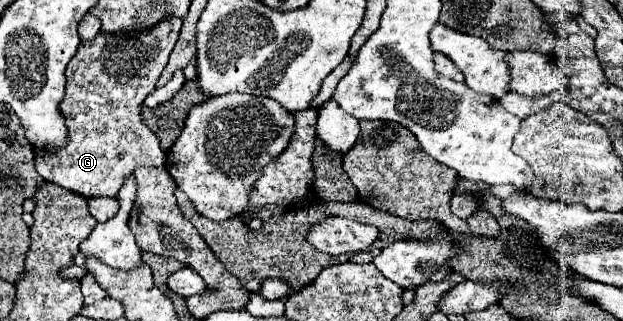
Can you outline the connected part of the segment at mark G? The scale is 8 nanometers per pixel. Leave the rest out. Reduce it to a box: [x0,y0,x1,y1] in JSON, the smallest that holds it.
[34,16,182,198]

